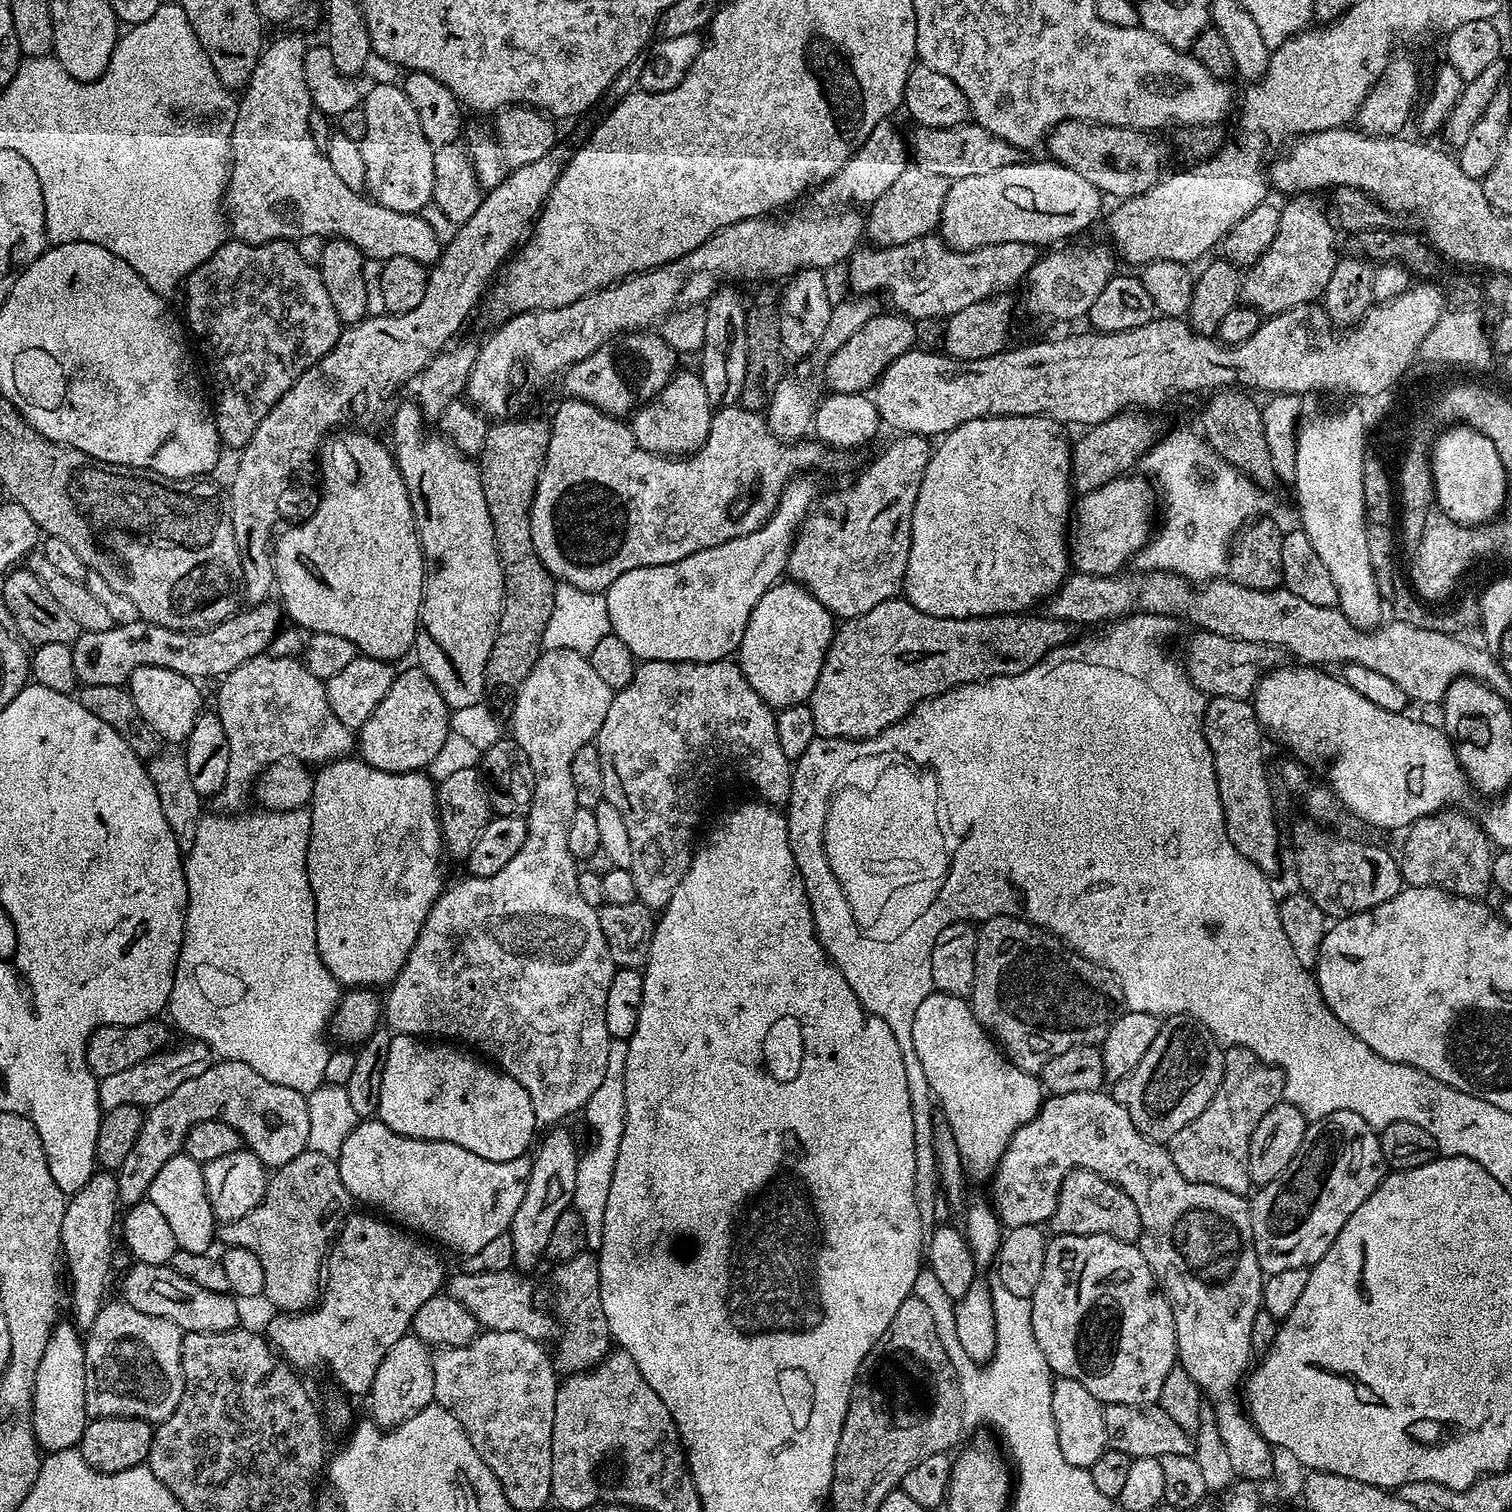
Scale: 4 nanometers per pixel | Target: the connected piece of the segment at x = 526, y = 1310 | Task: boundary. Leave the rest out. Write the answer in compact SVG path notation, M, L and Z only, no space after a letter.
M457 1270L453 1276L451 1273L447 1277L446 1295L454 1298L454 1302L462 1302L462 1306L466 1306L466 1310L470 1310L470 1314L476 1316L477 1325L481 1329L490 1332L513 1332L541 1342L551 1341L558 1332L557 1321L549 1313L548 1317L536 1305L532 1284L524 1276L527 1275L516 1270L486 1274L470 1274Z

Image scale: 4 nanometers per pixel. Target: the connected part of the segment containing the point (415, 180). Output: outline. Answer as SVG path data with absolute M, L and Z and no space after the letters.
M376 84L367 89L362 100L366 114L366 134L358 141L362 150L362 166L366 166L364 188L376 203L390 210L419 213L432 203L434 190L434 149L422 134L418 113L410 106L403 87Z

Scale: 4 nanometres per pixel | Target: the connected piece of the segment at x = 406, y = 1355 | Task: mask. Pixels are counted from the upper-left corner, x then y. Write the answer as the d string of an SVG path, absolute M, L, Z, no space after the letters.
M411 1334L403 1336L382 1358L382 1366L378 1366L378 1374L374 1374L374 1382L370 1399L372 1412L370 1418L382 1430L391 1430L406 1422L418 1410L422 1410L435 1401L434 1370L429 1345Z

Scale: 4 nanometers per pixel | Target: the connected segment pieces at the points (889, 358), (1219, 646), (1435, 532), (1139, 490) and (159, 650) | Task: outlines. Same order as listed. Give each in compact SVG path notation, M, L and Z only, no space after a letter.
M903 314L874 315L845 345L829 357L828 364L822 368L824 380L831 391L863 393L871 389L886 369L902 354L913 351L917 325Z
M1203 630L1193 631L1193 636L1184 644L1182 667L1195 688L1205 697L1221 696L1248 700L1256 690L1256 684L1265 672L1277 667L1277 649L1258 642L1236 640Z
M1447 518L1439 519L1433 519L1426 524L1421 544L1410 556L1412 560L1410 587L1424 602L1446 599L1455 590L1456 583L1463 578L1464 571L1475 560L1480 560L1483 556L1491 557L1496 552L1492 547L1492 528L1486 528L1483 524L1469 526L1456 524Z
M1136 475L1120 476L1098 490L1083 493L1075 501L1068 537L1068 559L1075 571L1095 576L1117 575L1123 569L1120 567L1148 543L1158 516L1158 492L1143 475Z
M276 602L254 604L245 609L205 632L170 630L142 619L129 624L113 624L110 630L81 632L71 644L74 674L81 685L90 686L127 685L130 674L142 666L174 670L174 674L188 676L197 682L204 682L207 676L229 676L242 666L242 662L263 656L271 649L268 647L280 628L280 616L282 620L282 608Z

